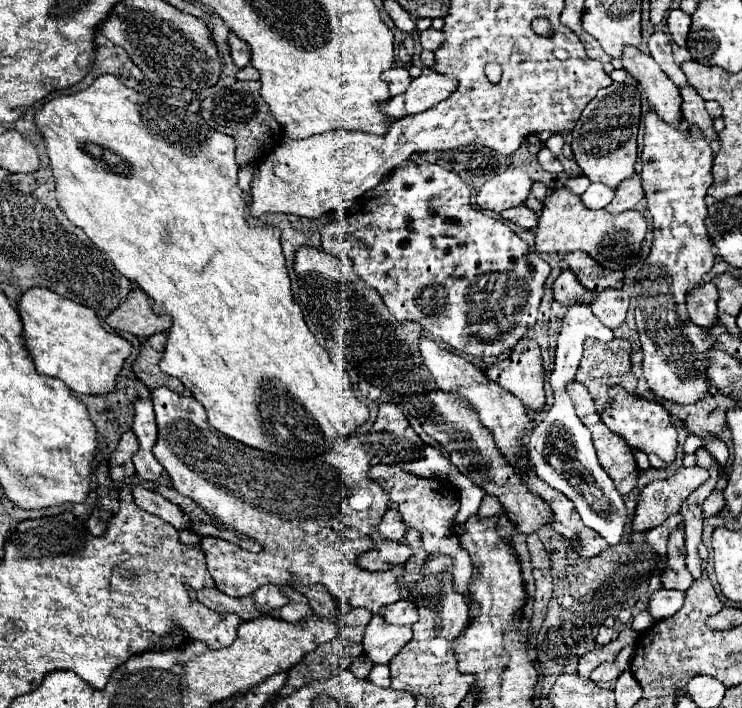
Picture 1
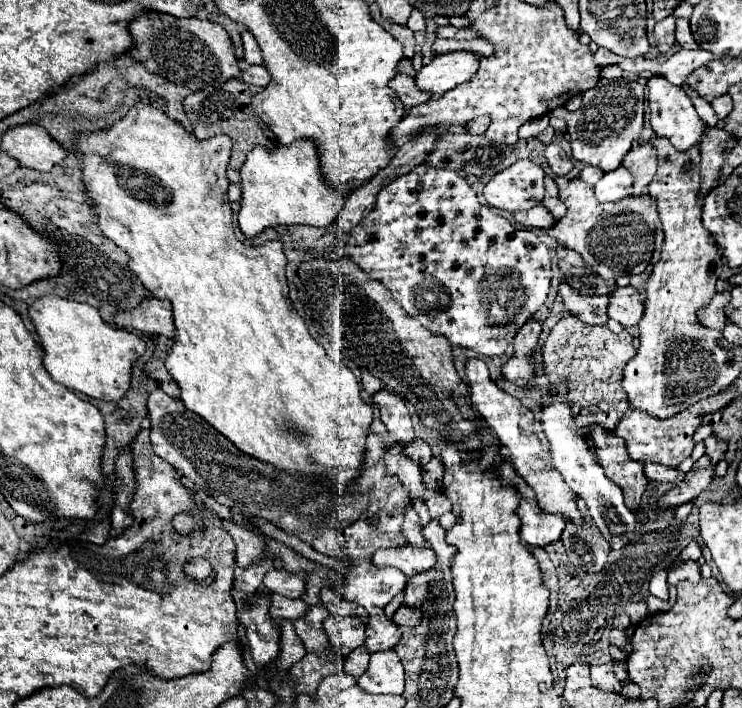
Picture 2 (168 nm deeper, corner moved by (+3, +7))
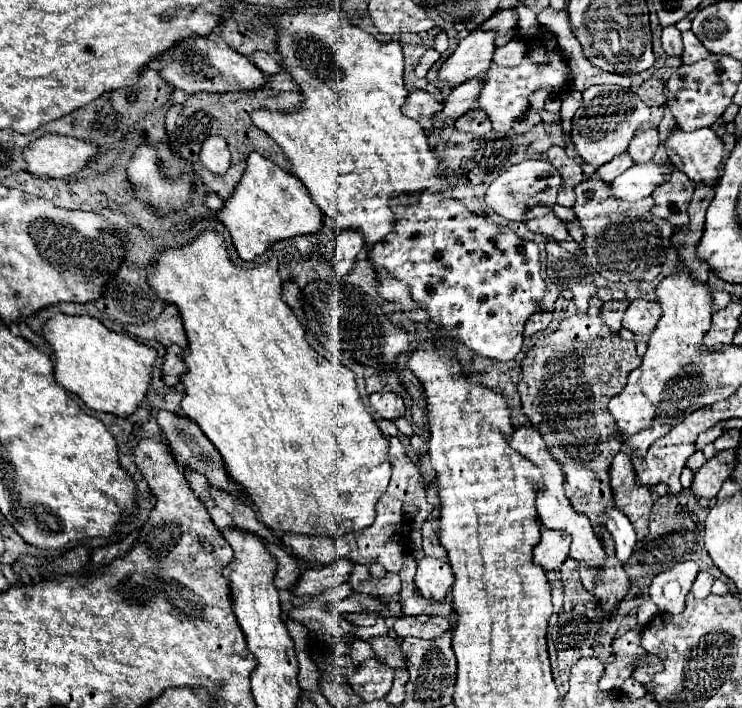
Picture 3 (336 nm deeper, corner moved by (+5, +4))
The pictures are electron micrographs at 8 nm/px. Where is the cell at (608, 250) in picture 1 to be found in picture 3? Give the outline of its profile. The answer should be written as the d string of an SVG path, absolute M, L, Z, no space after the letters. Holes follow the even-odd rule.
M600 178L580 182L576 188L574 212L584 228L584 256L592 268L610 282L642 282L654 280L660 274L660 262L664 264L664 242L670 248L674 226L668 220L652 216L652 198L640 202L624 202L614 198L610 184Z

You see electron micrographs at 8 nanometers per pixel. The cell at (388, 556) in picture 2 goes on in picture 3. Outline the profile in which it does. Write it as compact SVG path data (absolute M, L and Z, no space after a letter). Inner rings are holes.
M426 556L418 562L414 582L424 598L430 598L434 602L446 602L454 584L454 572L446 560Z

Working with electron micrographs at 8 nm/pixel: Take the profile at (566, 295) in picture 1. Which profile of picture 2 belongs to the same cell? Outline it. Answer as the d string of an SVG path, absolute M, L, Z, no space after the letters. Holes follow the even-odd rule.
M560 283L560 295L564 299L566 311L576 315L584 323L588 323L588 325L602 325L602 323L608 321L608 317L606 317L608 297L606 295L588 297L588 295L582 295L576 289L572 289L568 283Z

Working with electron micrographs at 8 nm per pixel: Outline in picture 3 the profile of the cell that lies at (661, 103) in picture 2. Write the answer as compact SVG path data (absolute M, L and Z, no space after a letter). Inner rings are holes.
M710 128L696 132L672 132L666 140L666 150L672 164L692 182L712 186L720 178L724 164L724 144Z

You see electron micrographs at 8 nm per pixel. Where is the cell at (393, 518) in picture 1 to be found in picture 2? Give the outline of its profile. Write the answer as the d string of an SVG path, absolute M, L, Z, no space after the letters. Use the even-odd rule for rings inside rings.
M408 505L404 509L404 523L402 523L402 535L408 539L410 545L414 547L426 547L426 541L422 537L422 529L420 529L420 519L414 511L412 505Z

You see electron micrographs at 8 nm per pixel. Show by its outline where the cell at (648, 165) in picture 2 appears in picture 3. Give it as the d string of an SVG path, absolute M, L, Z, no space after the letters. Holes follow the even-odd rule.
M648 128L644 132L636 132L636 136L630 142L628 154L634 158L634 162L648 162L648 160L652 160L658 144L660 144L658 128Z

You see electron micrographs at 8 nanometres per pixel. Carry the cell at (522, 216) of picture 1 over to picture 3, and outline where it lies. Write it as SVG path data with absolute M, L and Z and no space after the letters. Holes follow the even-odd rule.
M554 214L544 216L544 218L536 218L536 220L528 220L526 224L528 224L528 228L530 228L532 232L544 234L544 236L548 236L548 238L554 238L556 242L562 242L562 240L568 238L566 224L564 224L558 216L554 216Z

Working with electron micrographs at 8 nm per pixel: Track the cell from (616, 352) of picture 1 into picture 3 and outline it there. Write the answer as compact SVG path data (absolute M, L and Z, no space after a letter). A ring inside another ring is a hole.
M580 326L558 328L554 334L540 338L526 352L520 368L522 410L530 424L542 432L552 458L562 466L572 508L586 514L594 524L604 524L604 510L614 504L608 468L622 448L606 406L624 388L628 372L640 364L642 358L636 354L634 342L624 342L618 336L586 340L586 328Z

